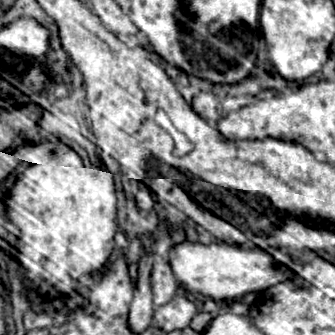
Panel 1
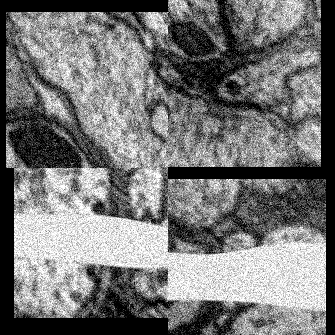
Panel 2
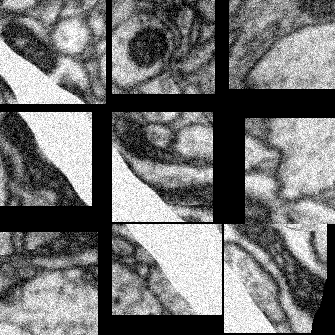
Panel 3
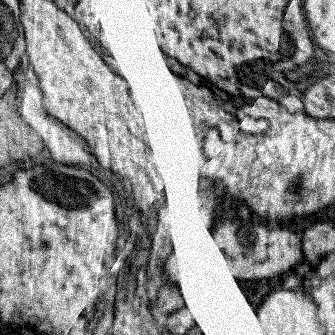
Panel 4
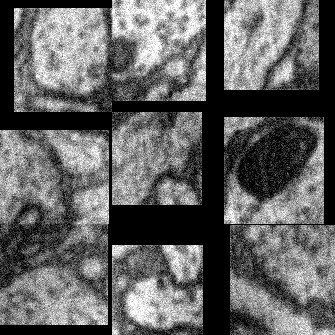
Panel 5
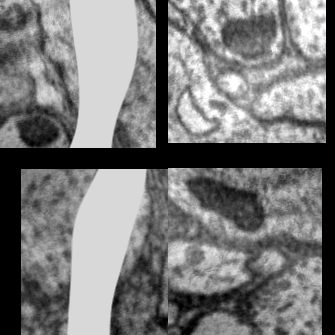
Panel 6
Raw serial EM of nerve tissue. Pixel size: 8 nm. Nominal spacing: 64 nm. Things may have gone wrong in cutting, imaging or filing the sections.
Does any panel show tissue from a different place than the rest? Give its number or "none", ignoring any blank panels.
3

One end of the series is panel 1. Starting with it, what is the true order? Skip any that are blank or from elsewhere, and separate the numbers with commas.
1, 6, 4, 2, 5

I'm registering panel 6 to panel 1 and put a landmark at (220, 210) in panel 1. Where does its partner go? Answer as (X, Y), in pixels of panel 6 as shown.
(217, 209)

